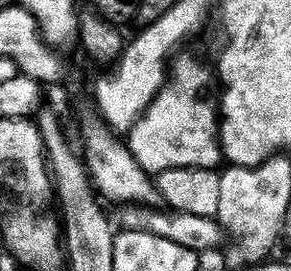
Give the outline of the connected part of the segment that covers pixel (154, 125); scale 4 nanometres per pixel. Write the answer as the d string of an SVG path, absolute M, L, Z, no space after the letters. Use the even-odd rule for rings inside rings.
M179 52L173 58L168 69L168 76L161 89L150 101L150 105L134 120L134 125L128 131L128 144L130 153L145 173L157 175L165 169L172 167L200 167L201 169L213 169L223 160L222 142L218 140L219 114L202 98L202 92L212 81L212 69L202 61L197 61L188 54Z

